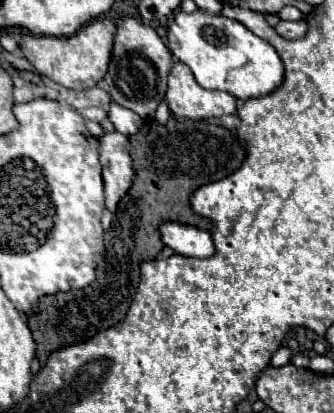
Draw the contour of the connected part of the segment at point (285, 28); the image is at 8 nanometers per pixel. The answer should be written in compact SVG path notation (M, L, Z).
M300 19L300 21L280 21L276 27L274 27L282 37L286 39L300 39L306 35L306 19Z

